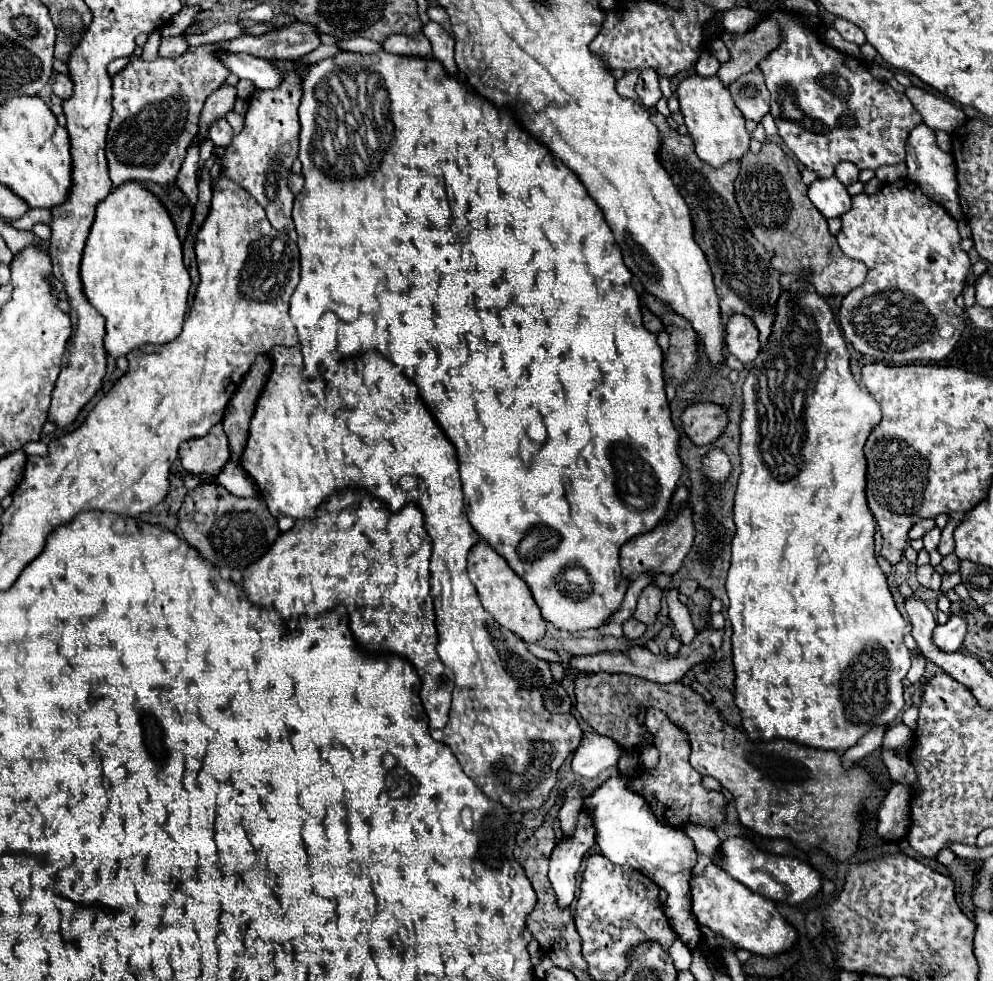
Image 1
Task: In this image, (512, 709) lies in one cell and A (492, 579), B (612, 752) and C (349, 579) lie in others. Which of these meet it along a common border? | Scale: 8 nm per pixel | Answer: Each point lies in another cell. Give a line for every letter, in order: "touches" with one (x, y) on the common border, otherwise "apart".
A: touches (483, 605)
B: touches (579, 743)
C: touches (388, 507)

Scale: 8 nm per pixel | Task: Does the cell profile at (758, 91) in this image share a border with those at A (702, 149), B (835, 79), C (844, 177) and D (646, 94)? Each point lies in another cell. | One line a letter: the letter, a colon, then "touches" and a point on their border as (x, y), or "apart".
A: touches (735, 103)
B: touches (767, 89)
C: apart
D: apart

